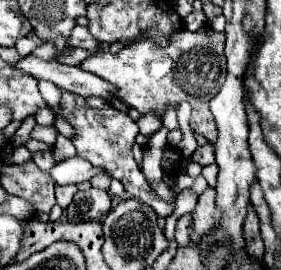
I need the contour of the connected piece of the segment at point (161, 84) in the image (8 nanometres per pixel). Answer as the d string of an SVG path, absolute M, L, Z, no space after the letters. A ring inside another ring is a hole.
M200 27L194 33L180 29L170 37L170 45L164 49L142 37L142 41L136 41L134 45L124 47L114 55L108 51L92 55L80 67L118 87L116 95L142 115L158 113L160 117L164 117L166 107L178 109L182 101L188 101L192 105L192 131L204 135L208 143L216 141L218 129L208 109L208 101L218 93L226 77L224 33L218 33L210 27Z

